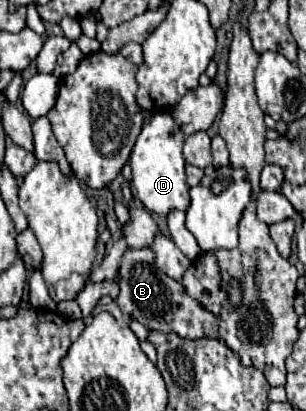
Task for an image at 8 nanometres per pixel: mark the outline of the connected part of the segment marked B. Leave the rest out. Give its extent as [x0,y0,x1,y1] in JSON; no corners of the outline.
[117,249,217,339]

